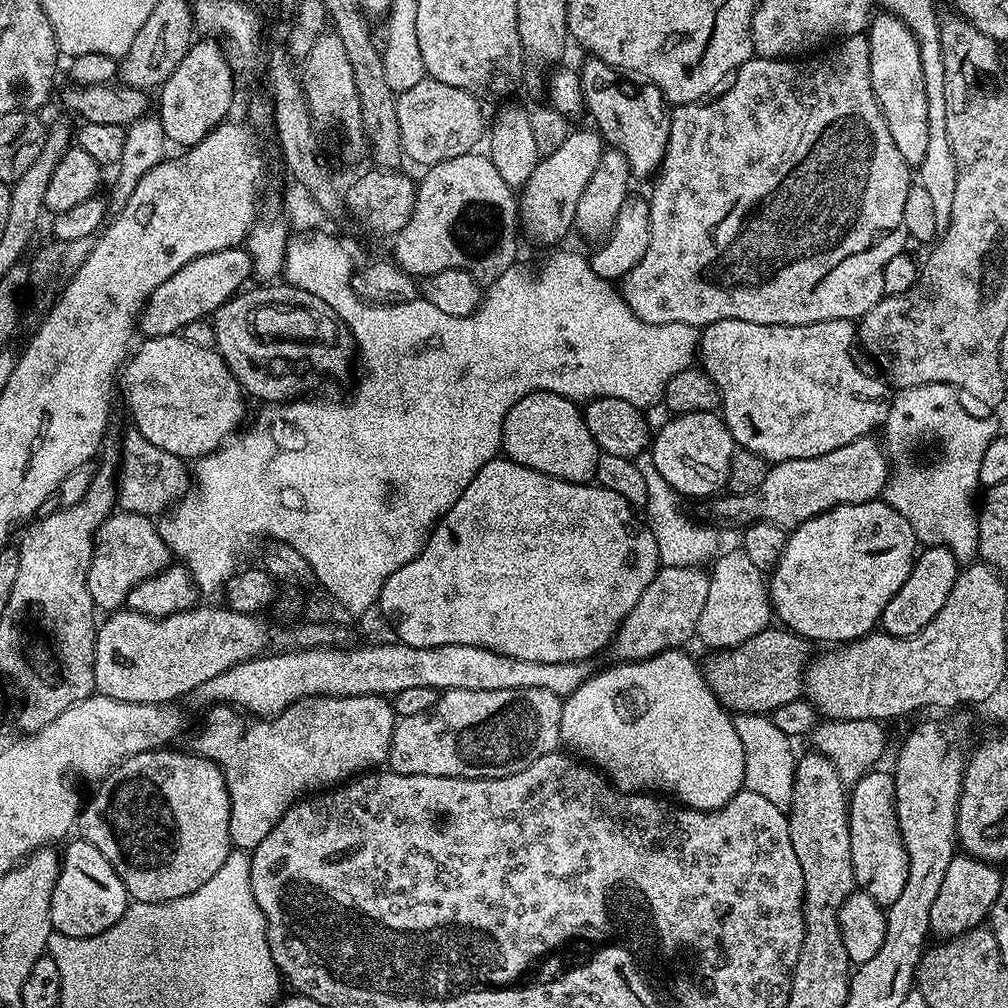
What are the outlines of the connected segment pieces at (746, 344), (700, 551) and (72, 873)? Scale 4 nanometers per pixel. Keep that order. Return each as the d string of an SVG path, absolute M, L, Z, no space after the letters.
M719 320L713 324L704 325L699 333L698 364L718 386L724 425L730 430L732 439L739 447L750 450L769 462L818 458L818 454L830 454L830 450L838 450L838 446L846 446L846 442L854 442L858 438L875 433L875 428L877 431L886 422L892 405L893 393L888 392L889 385L883 379L880 381L875 380L872 376L867 376L856 365L856 360L852 357L852 344L854 348L854 324L850 320L827 320L813 324L759 324L741 320Z
M646 451L635 458L635 463L646 485L644 503L644 521L654 535L655 545L663 567L692 566L699 567L710 559L720 546L720 536L716 529L692 520L685 512L683 497L662 477L654 464L651 451Z
M82 838L75 839L69 839L68 849L62 852L60 873L50 898L50 922L55 931L70 938L90 938L110 930L124 917L130 897L114 866L102 858L102 850Z

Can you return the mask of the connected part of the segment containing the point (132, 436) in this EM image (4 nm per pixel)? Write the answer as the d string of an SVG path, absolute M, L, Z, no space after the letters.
M129 430L124 436L124 444L119 445L118 504L125 512L137 512L149 518L156 518L159 512L167 513L181 500L190 487L190 468L180 457L154 446L142 438L142 434Z

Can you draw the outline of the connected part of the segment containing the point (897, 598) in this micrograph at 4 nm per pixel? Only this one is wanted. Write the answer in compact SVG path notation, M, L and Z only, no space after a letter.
M925 547L917 555L916 563L912 565L910 578L902 582L902 590L886 602L886 610L880 615L883 631L889 636L913 636L918 634L946 606L946 598L950 598L950 590L954 590L956 575L960 573L961 565L956 563L956 554L951 548Z

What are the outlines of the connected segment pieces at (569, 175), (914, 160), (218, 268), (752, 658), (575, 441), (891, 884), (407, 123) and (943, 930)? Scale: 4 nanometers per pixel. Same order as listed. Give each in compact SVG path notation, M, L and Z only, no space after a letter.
M588 128L569 131L566 142L562 142L554 154L540 156L530 178L519 189L519 223L523 231L524 228L528 231L529 238L540 244L556 244L568 231L573 231L578 198L582 198L582 190L586 190L586 182L590 182L598 166L598 158L602 158L606 147L599 132Z
M881 11L880 16L873 15L866 29L870 46L870 86L874 90L874 98L882 110L882 118L886 122L886 130L890 130L892 147L895 155L906 163L919 166L922 158L926 158L930 121L926 114L926 86L922 78L922 66L918 58L920 43L912 38L911 32L890 12Z
M237 246L211 252L194 258L182 266L150 298L144 301L144 310L138 317L138 328L145 337L175 336L183 333L188 324L211 317L231 296L235 296L249 283L252 259L243 247Z
M769 626L754 634L754 638L746 638L737 648L713 651L709 655L712 657L703 661L704 677L712 693L733 713L771 714L778 706L801 699L804 669L810 663L808 648L809 641L803 636L783 626Z
M531 392L514 402L510 414L506 414L504 419L502 452L507 459L518 462L530 470L538 470L542 474L571 484L589 483L596 475L598 449L594 438L590 438L590 430L586 430L584 413L573 401L559 392Z
M871 770L854 784L848 801L848 829L850 830L850 854L852 869L856 875L856 888L870 894L874 902L887 906L898 902L898 894L906 886L908 877L908 852L900 836L900 823L896 817L896 778L891 771Z
M425 78L418 82L418 86L399 93L396 113L405 157L416 164L431 166L446 162L446 158L458 158L458 154L473 151L486 132L486 116L484 120L480 104L481 101L466 90L446 86L446 82L431 78Z
M957 854L953 856L950 866L946 866L946 875L942 877L942 886L938 889L938 894L934 897L934 906L930 906L930 933L936 938L947 938L949 936L957 936L963 932L969 932L971 928L979 928L989 919L994 902L998 898L1000 893L1000 881L1002 879L1001 873L996 873L997 869L993 865L989 864L986 860L979 860L977 856L969 856L967 854Z

